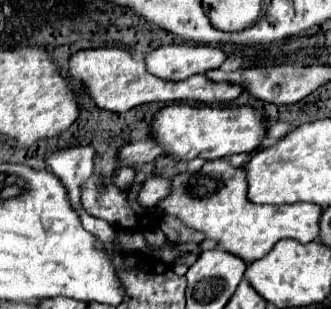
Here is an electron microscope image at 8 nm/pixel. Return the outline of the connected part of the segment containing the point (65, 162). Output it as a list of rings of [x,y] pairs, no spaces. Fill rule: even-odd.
[[[71,147],[63,151],[55,151],[47,155],[47,165],[51,171],[61,179],[61,183],[67,189],[67,197],[73,205],[73,209],[79,213],[83,227],[97,239],[101,239],[101,219],[91,217],[81,205],[81,187],[95,175],[95,151],[93,147]]]

